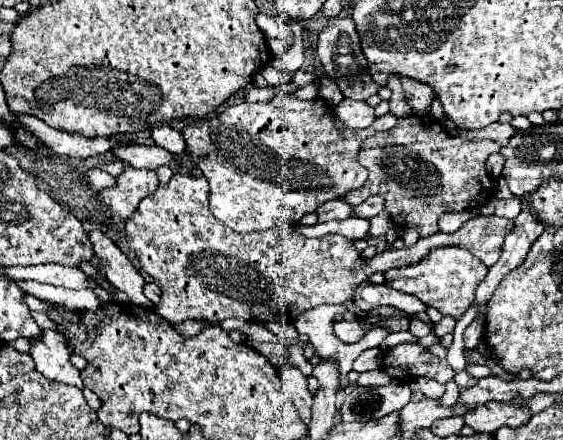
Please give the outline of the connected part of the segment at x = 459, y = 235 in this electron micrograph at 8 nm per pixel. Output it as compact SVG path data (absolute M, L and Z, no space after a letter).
M174 174L168 184L160 184L152 196L140 202L134 216L126 220L128 248L162 290L162 300L154 306L154 312L170 324L196 318L210 322L242 318L262 324L292 324L298 314L314 306L346 302L370 274L414 264L438 246L466 248L486 266L492 266L500 256L504 236L512 228L511 219L478 215L452 234L436 232L420 238L414 246L390 248L364 260L362 252L340 234L304 238L300 232L282 228L250 234L234 232L212 216L206 178L190 174Z

